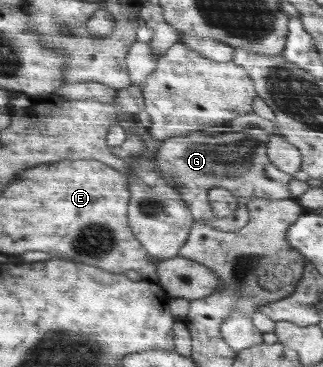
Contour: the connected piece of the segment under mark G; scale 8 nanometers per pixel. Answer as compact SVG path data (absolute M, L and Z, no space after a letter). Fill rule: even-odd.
M248 128L244 132L206 135L203 131L191 132L186 136L174 136L162 141L156 154L157 169L164 180L180 192L186 200L194 222L208 222L211 227L224 232L236 232L249 224L249 202L253 199L285 200L291 199L288 183L293 179L290 173L274 165L269 159L268 144L270 134L263 128ZM224 188L238 199L238 209L234 214L219 218L214 217L212 207L207 200L210 189Z

